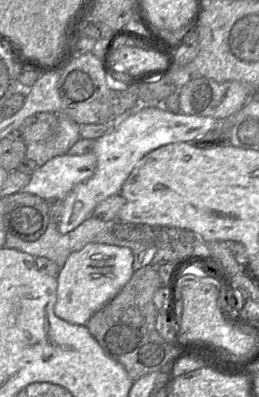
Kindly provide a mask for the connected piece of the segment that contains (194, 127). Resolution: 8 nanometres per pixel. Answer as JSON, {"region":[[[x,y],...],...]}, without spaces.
{"region":[[[146,106],[138,112],[129,112],[121,118],[115,128],[95,140],[93,153],[97,158],[95,173],[78,184],[63,200],[58,220],[58,231],[66,234],[92,216],[96,206],[121,188],[137,163],[148,153],[162,146],[185,142],[192,143],[219,126],[220,120],[213,117],[172,113],[161,106]]]}

